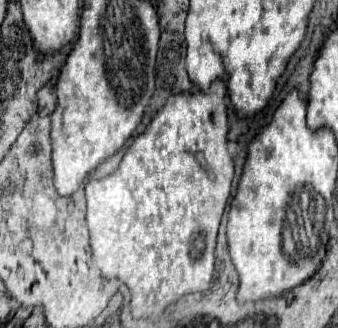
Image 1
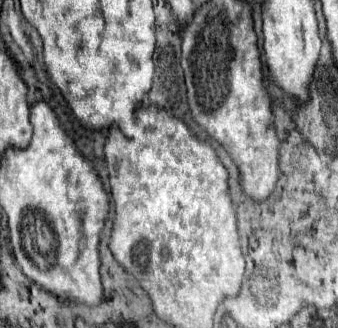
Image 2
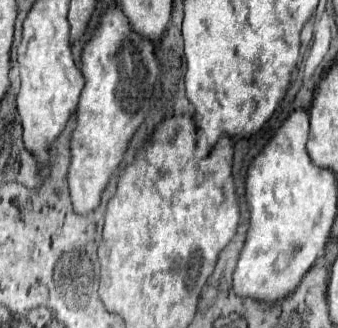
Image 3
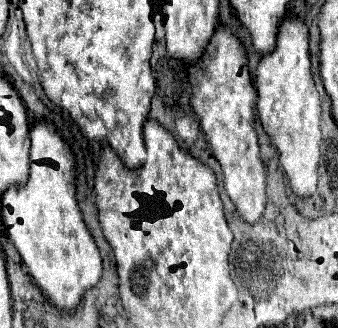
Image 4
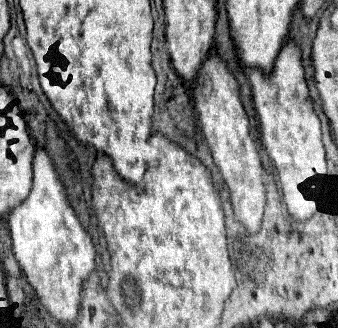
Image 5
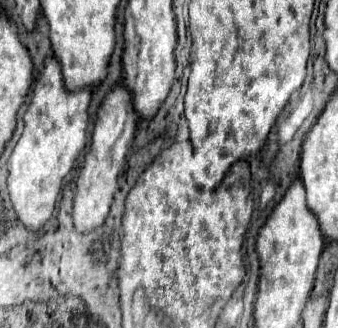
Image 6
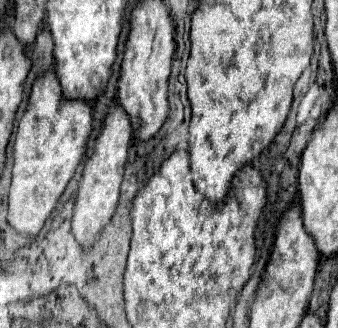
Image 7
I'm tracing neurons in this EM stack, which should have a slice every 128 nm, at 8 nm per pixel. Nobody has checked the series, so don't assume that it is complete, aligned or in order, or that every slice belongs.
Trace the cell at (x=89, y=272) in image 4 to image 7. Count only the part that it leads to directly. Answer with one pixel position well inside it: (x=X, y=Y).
(x=279, y=305)

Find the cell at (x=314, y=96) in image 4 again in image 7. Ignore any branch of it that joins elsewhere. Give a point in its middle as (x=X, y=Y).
(x=52, y=139)

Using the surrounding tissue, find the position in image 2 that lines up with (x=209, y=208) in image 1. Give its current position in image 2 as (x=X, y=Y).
(x=128, y=208)

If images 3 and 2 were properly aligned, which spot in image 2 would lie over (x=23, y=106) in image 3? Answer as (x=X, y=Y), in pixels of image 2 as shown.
(x=314, y=106)

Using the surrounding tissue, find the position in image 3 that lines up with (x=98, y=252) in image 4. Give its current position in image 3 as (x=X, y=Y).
(x=239, y=252)

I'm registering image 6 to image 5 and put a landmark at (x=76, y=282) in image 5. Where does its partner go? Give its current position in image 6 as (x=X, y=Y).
(x=261, y=282)

